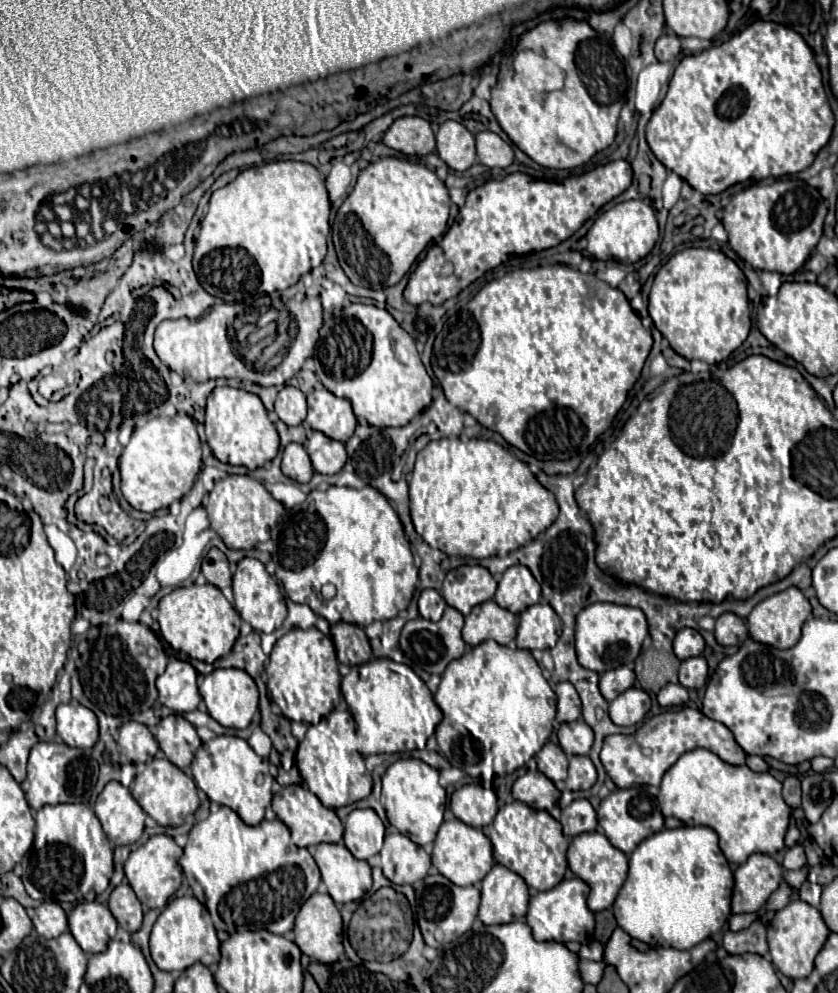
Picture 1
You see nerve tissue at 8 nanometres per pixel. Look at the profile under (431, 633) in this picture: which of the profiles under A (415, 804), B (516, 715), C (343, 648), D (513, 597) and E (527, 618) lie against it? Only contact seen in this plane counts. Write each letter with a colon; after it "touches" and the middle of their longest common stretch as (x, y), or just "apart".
A: apart
B: touches (453, 660)
C: apart
D: apart
E: apart

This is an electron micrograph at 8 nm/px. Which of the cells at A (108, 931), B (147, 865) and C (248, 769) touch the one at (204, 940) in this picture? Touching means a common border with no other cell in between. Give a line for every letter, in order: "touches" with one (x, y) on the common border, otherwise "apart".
A: apart
B: touches (168, 901)
C: apart

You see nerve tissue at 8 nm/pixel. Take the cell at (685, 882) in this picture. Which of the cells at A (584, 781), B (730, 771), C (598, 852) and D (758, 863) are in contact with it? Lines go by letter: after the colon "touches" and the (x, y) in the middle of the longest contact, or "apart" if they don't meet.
A: apart
B: touches (717, 837)
C: touches (623, 882)
D: touches (731, 893)

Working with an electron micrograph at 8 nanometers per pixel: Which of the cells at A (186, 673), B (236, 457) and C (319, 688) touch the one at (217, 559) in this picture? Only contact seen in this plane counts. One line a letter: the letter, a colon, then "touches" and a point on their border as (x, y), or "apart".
A: apart
B: apart
C: apart

